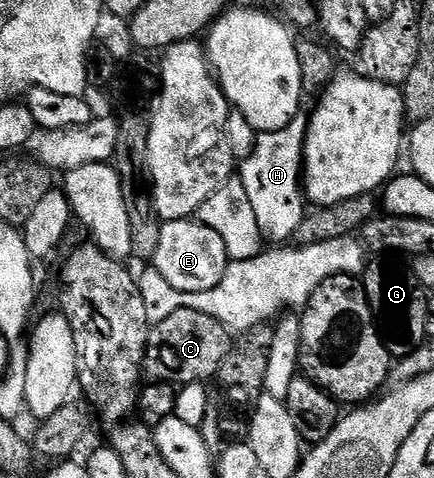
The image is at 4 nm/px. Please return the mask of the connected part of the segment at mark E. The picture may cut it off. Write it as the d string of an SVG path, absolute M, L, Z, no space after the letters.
M181 218L175 222L162 222L159 228L160 240L152 259L153 269L168 280L172 288L185 294L208 292L208 288L216 288L220 280L224 280L224 272L228 265L224 240L212 228L203 222Z

